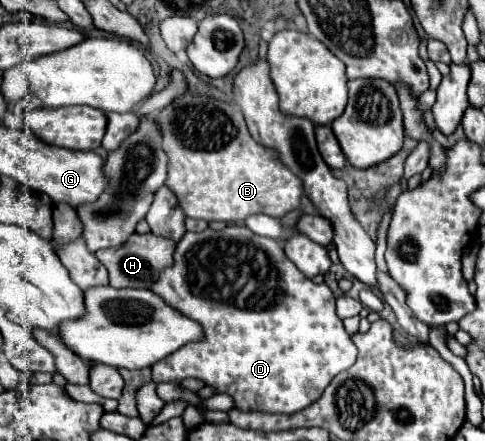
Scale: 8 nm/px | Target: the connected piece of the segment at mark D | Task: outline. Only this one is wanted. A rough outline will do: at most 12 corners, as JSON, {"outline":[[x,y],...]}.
{"outline":[[185,233],[149,287],[203,339],[151,365],[295,413],[353,365],[275,239]]}

